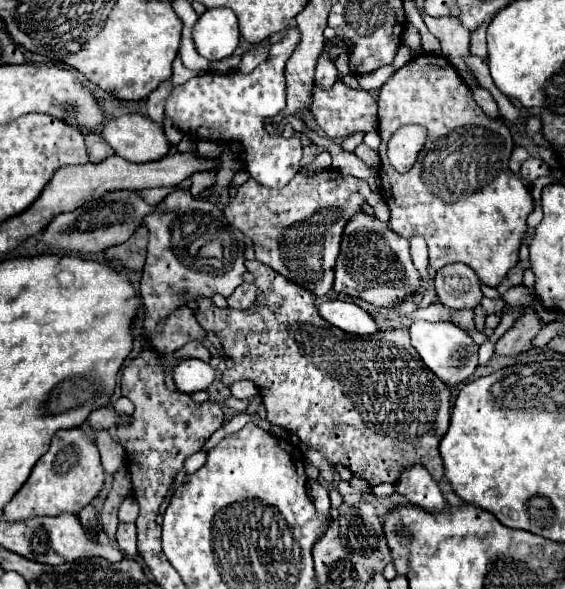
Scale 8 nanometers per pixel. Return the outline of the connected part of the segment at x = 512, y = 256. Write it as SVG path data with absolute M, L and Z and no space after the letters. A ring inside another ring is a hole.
M419 55L381 87L379 93L379 157L381 157L381 189L383 199L391 209L391 229L401 237L421 235L429 245L429 261L435 269L449 263L469 265L477 277L489 287L499 287L519 261L519 247L527 231L527 215L533 211L533 199L521 179L509 169L513 139L507 125L487 117L475 103L471 89L459 77L457 69L443 55ZM419 123L427 127L429 137L419 155L419 161L409 173L397 173L387 159L387 141L401 127Z

